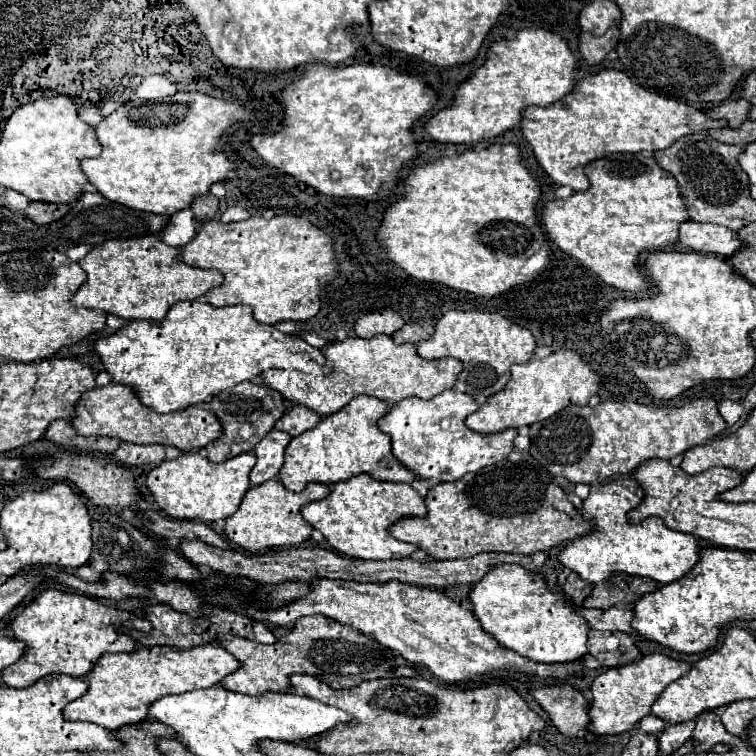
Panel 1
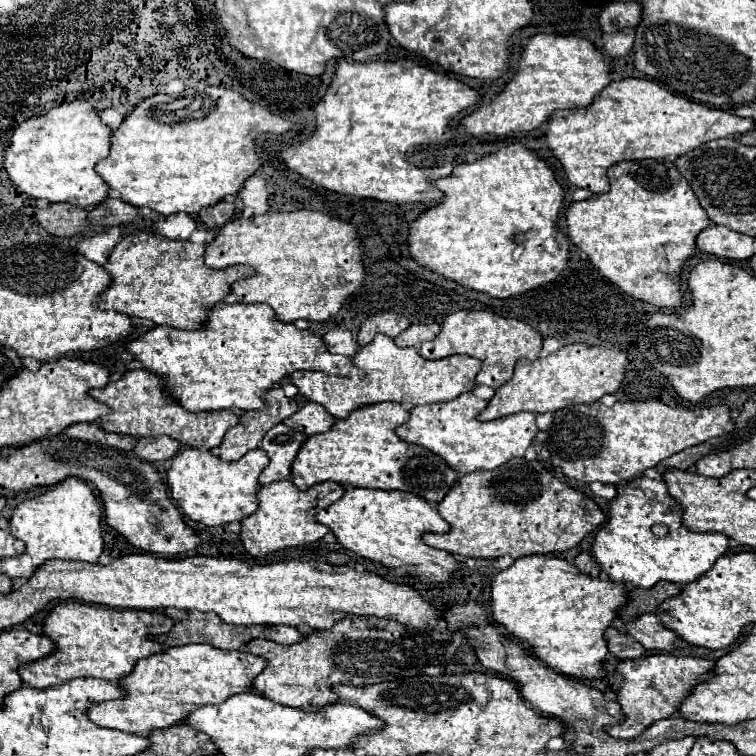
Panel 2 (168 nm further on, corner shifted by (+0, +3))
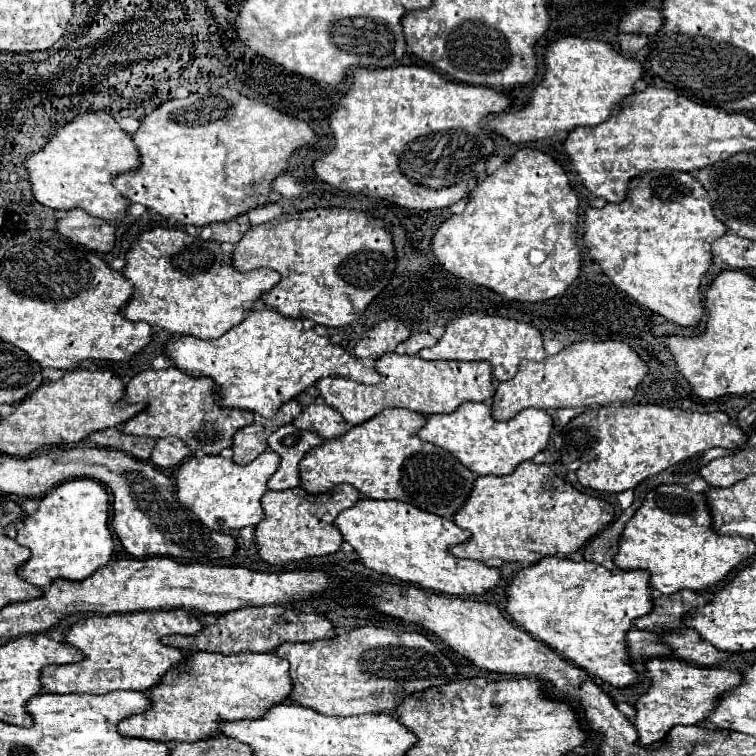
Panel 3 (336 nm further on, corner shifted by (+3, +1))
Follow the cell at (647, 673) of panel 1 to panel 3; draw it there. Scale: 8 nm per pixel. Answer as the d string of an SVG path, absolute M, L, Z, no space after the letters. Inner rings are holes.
M651 658L645 662L645 670L649 674L651 686L643 696L639 696L635 704L637 714L633 720L639 734L637 742L645 748L653 748L663 742L669 730L677 724L701 724L711 712L715 698L741 682L739 672L695 666L679 658Z

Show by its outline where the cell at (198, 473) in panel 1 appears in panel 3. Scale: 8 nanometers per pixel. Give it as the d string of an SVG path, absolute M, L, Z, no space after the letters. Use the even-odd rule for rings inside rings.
M271 450L259 454L247 466L239 466L221 456L191 456L179 466L175 476L177 500L211 530L227 532L255 526L263 518L261 496L267 492L267 480L277 470L279 460L281 458Z

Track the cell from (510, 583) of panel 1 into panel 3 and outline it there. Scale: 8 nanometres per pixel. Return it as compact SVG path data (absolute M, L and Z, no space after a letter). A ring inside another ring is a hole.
M541 558L537 564L517 572L505 586L507 594L507 618L525 628L535 640L547 644L569 664L585 670L587 674L615 686L625 688L637 682L637 674L629 664L625 646L625 632L633 628L633 620L651 612L651 588L649 574L635 570L607 570L595 562L573 562L567 558Z

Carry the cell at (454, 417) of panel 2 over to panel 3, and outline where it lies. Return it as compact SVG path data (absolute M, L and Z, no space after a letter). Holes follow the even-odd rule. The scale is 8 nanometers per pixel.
M469 402L469 404L461 404L457 412L427 416L417 436L425 442L437 444L439 448L451 452L471 472L477 472L481 476L483 474L501 476L513 472L517 464L531 460L537 452L541 452L547 446L551 424L553 420L549 412L537 408L527 408L509 422L497 422L491 418L491 408L487 404Z

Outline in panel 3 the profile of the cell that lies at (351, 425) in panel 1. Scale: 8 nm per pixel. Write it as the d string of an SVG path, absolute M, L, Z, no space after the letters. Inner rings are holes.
M391 408L353 426L339 438L323 440L323 444L319 444L319 448L311 448L299 464L301 488L317 494L347 482L365 498L401 500L425 512L451 518L473 488L473 472L443 448L419 440L417 430L423 424L425 416L419 412Z

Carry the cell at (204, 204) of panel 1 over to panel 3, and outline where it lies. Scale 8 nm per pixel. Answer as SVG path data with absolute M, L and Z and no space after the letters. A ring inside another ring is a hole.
M245 214L229 220L229 222L217 222L217 224L211 224L211 240L217 240L217 242L231 242L231 244L237 244L241 240L241 236L249 230L249 220Z

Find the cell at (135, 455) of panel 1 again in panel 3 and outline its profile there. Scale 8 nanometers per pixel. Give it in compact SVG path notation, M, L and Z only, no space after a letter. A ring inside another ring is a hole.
M161 438L161 440L157 440L157 444L149 456L149 462L159 468L171 468L171 466L181 464L189 454L191 454L191 450L185 446L183 440Z

